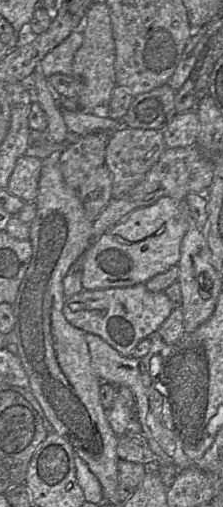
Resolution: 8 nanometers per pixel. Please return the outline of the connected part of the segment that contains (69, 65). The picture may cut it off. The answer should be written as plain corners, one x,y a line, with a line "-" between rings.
73,31
64,41
48,52
38,69
49,78
54,74
73,76
73,59
83,42
83,32

